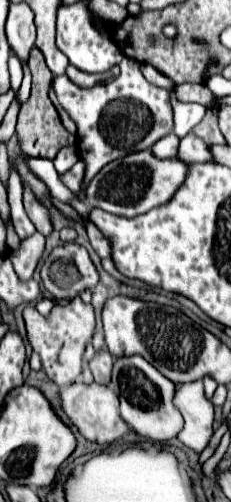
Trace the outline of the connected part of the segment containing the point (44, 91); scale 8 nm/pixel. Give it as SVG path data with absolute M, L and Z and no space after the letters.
M33 47L30 51L29 57L30 73L32 73L32 85L30 92L30 99L28 103L24 103L20 107L20 113L18 113L18 123L16 123L16 135L18 135L18 143L22 147L22 151L30 157L44 157L44 159L54 159L56 153L62 149L62 147L68 147L68 145L74 145L76 143L76 137L70 135L62 123L60 123L60 117L52 105L52 101L48 99L48 89L50 89L50 83L52 83L53 74L48 69L42 52Z

